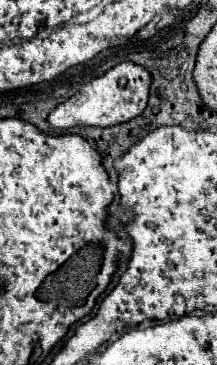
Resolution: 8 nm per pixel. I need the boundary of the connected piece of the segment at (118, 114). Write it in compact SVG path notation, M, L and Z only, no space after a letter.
M120 62L110 68L104 76L94 78L80 92L76 92L66 102L58 104L48 116L48 122L58 130L68 130L72 126L114 126L140 116L148 102L150 72L134 62Z

